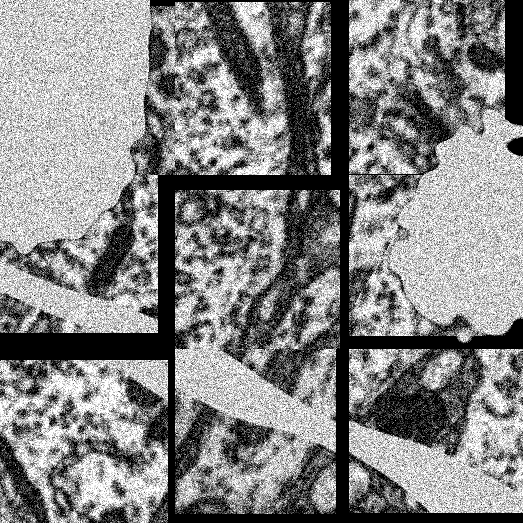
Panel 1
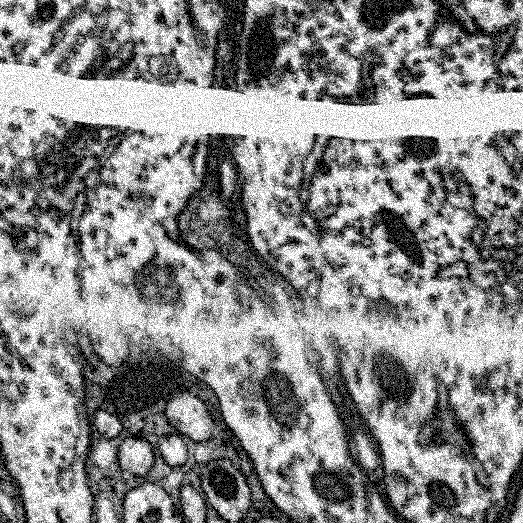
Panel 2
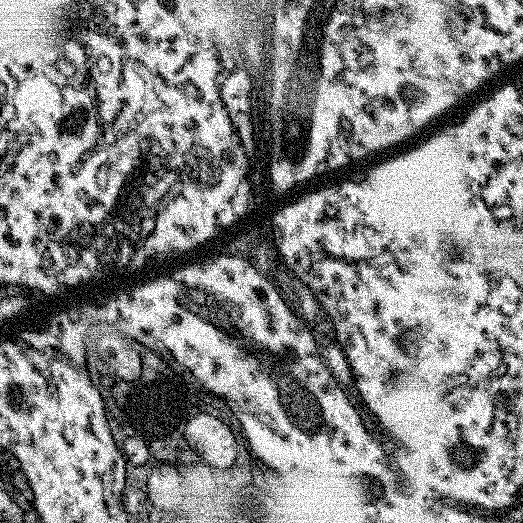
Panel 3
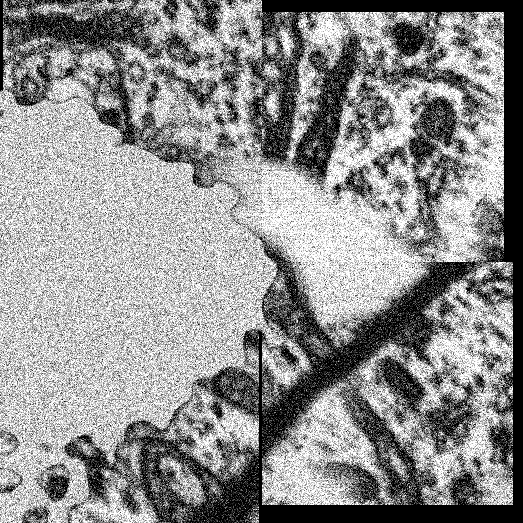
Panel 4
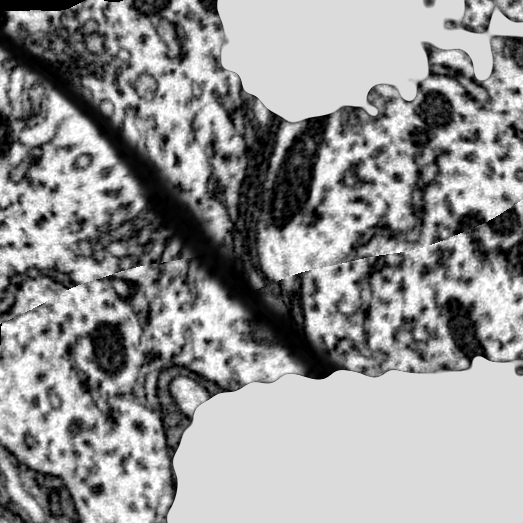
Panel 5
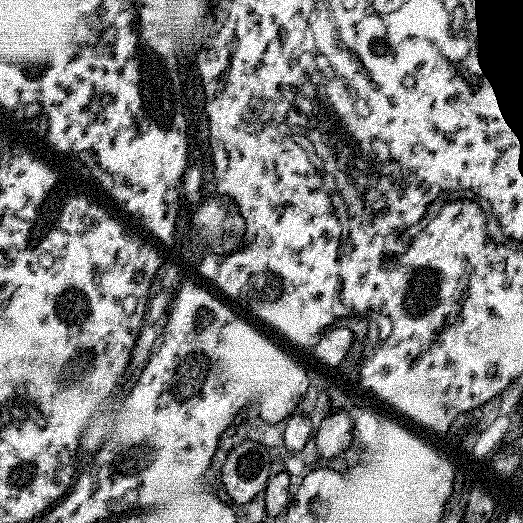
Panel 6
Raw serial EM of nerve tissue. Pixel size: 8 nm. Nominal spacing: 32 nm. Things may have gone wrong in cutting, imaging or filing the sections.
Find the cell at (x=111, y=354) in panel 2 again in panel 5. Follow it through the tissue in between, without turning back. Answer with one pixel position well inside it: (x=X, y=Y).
(x=193, y=400)

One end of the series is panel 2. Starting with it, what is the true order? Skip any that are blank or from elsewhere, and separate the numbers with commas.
2, 6, 5, 4, 3, 1

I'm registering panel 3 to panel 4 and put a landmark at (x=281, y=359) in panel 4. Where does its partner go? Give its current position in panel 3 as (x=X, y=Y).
(x=250, y=296)

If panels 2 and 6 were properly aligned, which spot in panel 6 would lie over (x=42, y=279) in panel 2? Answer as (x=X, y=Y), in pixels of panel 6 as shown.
(x=379, y=277)

